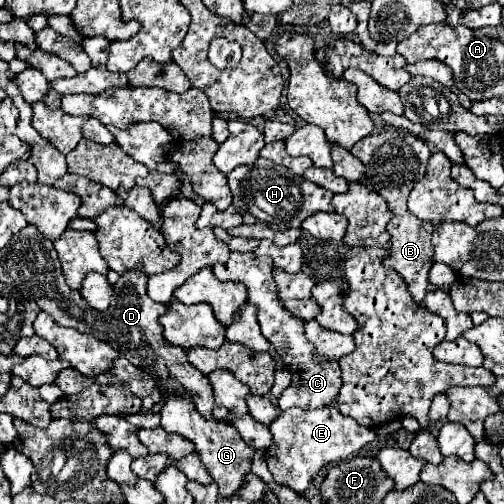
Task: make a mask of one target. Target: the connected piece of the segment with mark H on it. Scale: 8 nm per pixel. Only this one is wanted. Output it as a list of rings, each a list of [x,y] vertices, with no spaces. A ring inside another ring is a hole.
[[[258,157],[254,165],[240,165],[228,175],[228,185],[232,191],[232,205],[244,217],[244,223],[262,223],[270,229],[284,231],[290,227],[300,227],[300,223],[314,211],[334,211],[332,209],[332,191],[306,181],[304,177],[294,175],[284,165],[278,165],[270,159]]]

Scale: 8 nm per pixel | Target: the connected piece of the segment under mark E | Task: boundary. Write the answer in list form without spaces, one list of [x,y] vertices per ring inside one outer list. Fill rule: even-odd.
[[[336,407],[314,411],[288,409],[270,425],[270,431],[274,435],[272,445],[264,453],[268,469],[280,485],[294,489],[296,493],[304,493],[324,465],[346,459],[376,439],[374,429],[358,425],[350,417],[340,415]]]

